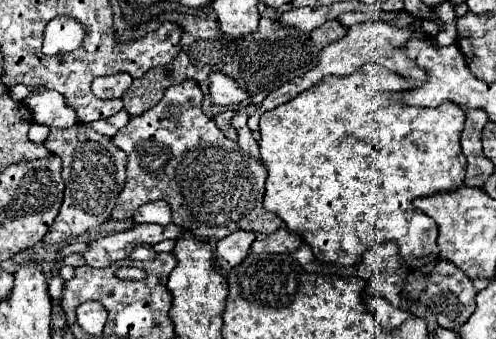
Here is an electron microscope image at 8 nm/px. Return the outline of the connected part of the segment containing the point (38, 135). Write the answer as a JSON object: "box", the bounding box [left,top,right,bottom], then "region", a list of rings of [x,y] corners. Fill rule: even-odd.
{"box":[28,122,50,144],"region":[[[32,122],[32,124],[30,124],[30,130],[28,130],[28,138],[30,138],[32,142],[42,144],[42,142],[46,140],[48,132],[50,132],[48,126],[42,126],[42,124],[38,124],[38,122]]]}

